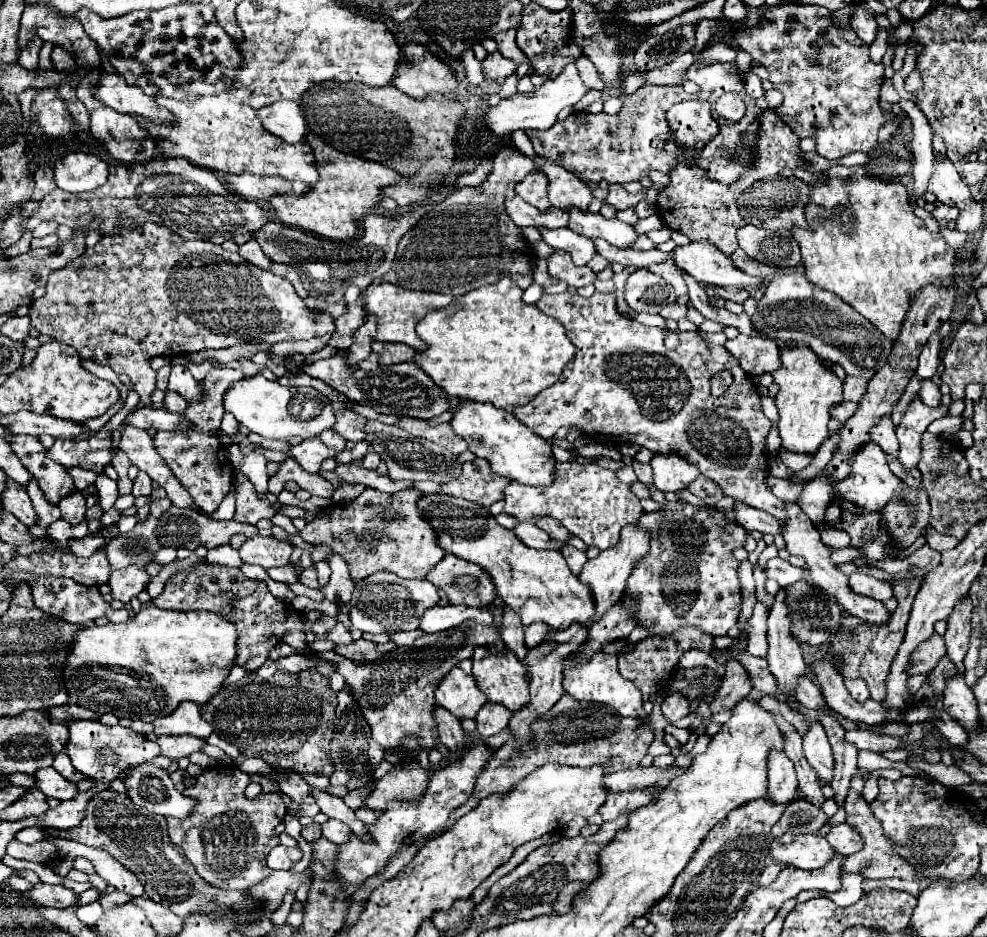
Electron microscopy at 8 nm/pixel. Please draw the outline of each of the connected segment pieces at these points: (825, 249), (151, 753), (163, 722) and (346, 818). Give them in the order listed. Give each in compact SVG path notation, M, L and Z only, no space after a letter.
M856 168L854 174L846 178L828 172L828 184L812 186L810 204L806 206L806 220L810 230L794 228L792 234L802 250L802 264L806 278L818 286L834 292L866 320L870 320L886 338L894 340L900 334L908 304L922 286L952 286L956 270L954 264L958 254L944 242L942 234L928 232L922 218L918 218L908 202L908 192L904 184L882 182L866 176L864 168Z
M78 720L78 722L70 722L68 730L70 730L70 740L68 740L66 754L70 756L72 766L92 780L112 782L128 766L144 764L144 762L150 762L152 758L160 756L160 750L152 740L148 740L146 736L140 736L134 730L124 728L124 726L104 726L100 722Z
M182 702L174 714L154 720L154 734L192 734L198 738L208 738L212 734L212 726L202 718L198 704Z
M312 790L312 796L314 796L316 804L320 806L322 814L326 814L328 818L338 818L344 824L348 824L352 828L352 832L358 834L358 838L368 838L370 836L366 824L356 818L356 812L352 808L348 808L342 798L332 796L328 792L318 792L318 790Z

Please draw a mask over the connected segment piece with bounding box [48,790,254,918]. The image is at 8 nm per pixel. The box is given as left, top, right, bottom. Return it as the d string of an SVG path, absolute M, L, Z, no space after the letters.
M104 790L100 792L86 808L86 816L82 820L80 826L76 826L74 830L48 830L48 834L54 836L64 836L76 842L82 842L86 846L94 846L94 848L102 848L106 852L110 852L118 862L122 862L128 870L132 870L138 880L144 884L146 896L154 902L160 902L166 908L172 908L174 914L186 918L190 914L194 914L194 910L206 910L206 906L218 906L222 904L222 910L230 910L230 906L236 904L250 904L254 906L254 902L250 902L250 898L246 898L246 892L228 892L228 890L218 890L206 882L202 882L202 878L196 874L194 866L188 862L188 858L184 858L178 848L170 842L168 834L166 834L166 818L158 816L158 814L148 814L148 810L142 810L142 806L134 806L134 802L130 802L130 798L126 794L116 794L112 790Z

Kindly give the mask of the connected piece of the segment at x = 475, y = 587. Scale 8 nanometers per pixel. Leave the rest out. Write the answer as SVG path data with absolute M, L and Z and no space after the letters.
M446 554L444 560L432 568L426 580L430 580L436 588L448 586L450 604L488 606L496 600L496 590L494 582L490 582L490 574L454 554Z

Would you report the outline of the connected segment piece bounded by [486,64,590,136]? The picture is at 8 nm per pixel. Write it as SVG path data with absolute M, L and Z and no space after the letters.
M568 64L556 78L546 80L540 88L534 88L532 92L526 94L514 94L508 100L500 100L498 106L490 108L486 114L486 124L490 128L492 134L504 136L504 134L512 134L514 130L546 130L550 126L554 126L556 116L560 110L564 110L566 106L574 106L590 88L580 80L578 76L578 68L576 64Z

